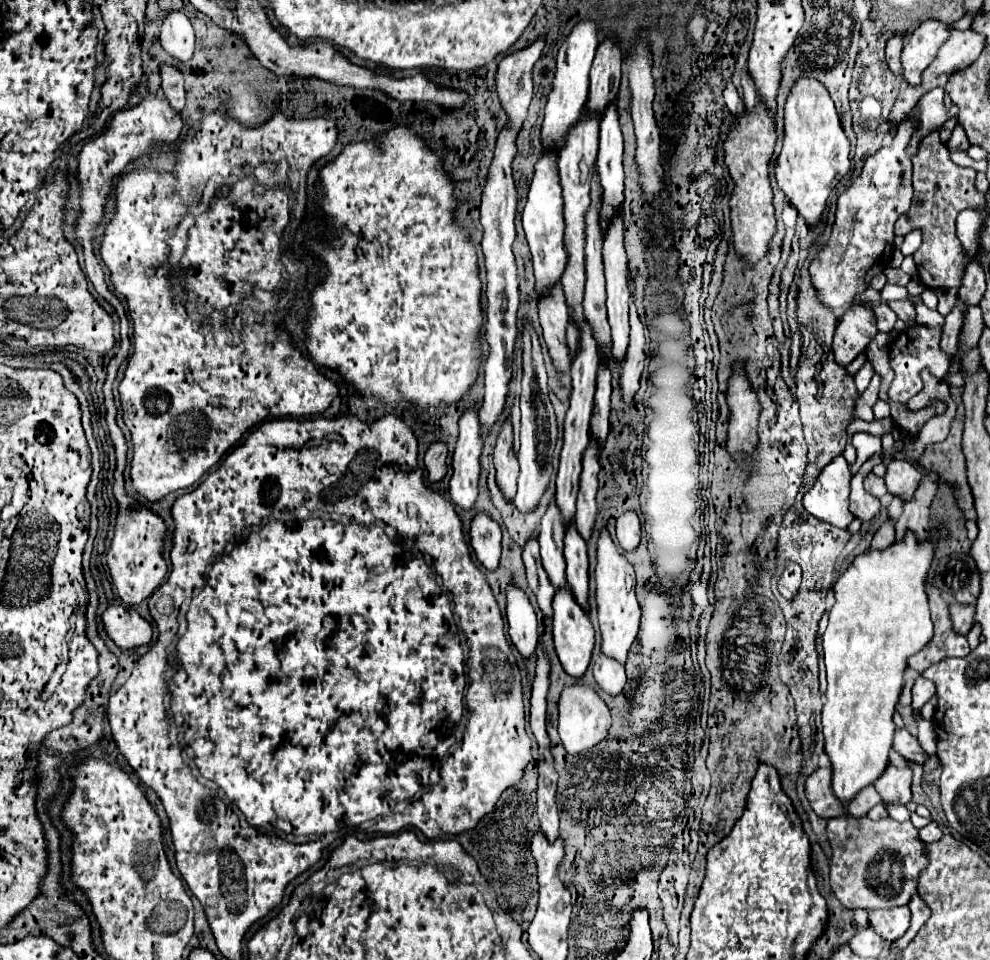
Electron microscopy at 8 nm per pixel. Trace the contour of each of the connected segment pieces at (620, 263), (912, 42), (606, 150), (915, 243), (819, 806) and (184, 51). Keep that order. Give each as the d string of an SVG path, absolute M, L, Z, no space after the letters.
M616 212L616 220L612 220L612 228L608 228L604 236L604 268L606 268L606 292L608 292L608 322L612 328L612 354L614 362L622 362L628 348L628 258L624 250L624 212Z
M966 14L958 22L952 22L952 24L932 20L932 18L920 22L920 26L910 36L906 36L906 40L904 40L902 66L904 66L906 82L914 84L914 86L920 84L922 72L936 58L940 44L944 44L944 40L948 40L948 32L952 32L952 28L962 30L964 26L970 26L972 20L974 20L974 16Z
M616 100L608 104L600 120L600 150L598 150L598 176L604 188L604 202L600 210L600 224L606 232L608 218L616 212L616 206L624 200L624 170L622 170L622 132L620 132L620 114Z
M916 229L904 237L903 244L900 246L899 249L904 256L912 255L914 254L914 252L916 252L916 250L918 250L921 243L922 232L921 230Z
M818 768L806 778L806 798L812 810L820 818L838 818L846 812L846 806L832 796L832 772L830 768Z
M182 10L166 12L160 34L162 48L176 60L188 62L194 54L194 28Z

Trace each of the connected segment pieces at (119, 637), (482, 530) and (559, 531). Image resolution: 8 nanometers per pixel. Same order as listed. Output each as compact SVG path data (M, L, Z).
M122 604L108 606L102 614L102 628L122 650L146 646L152 640L152 626L136 610Z
M480 512L472 518L470 542L480 560L480 564L488 570L494 570L500 560L500 540L502 528L496 520L492 520L486 512Z
M552 498L548 504L546 514L542 516L540 522L540 554L544 562L544 570L548 572L552 584L556 588L562 588L566 584L566 574L564 574L564 524L560 520L560 510L556 508L556 500Z

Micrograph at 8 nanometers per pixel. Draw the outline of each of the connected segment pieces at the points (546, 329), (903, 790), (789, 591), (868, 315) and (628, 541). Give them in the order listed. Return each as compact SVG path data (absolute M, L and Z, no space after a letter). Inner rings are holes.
M560 284L552 288L552 296L544 296L544 300L538 300L538 310L540 310L542 334L548 344L552 362L558 372L568 372L570 370L568 346L566 346L568 308L564 308L564 292L560 292Z
M888 766L874 788L882 796L884 804L890 806L890 804L908 804L910 802L910 798L912 798L910 784L912 784L912 770L910 768Z
M788 562L782 576L778 578L778 592L784 598L794 598L798 588L800 588L800 580L802 580L802 570L800 564L796 562Z
M852 304L852 308L848 308L848 312L836 326L832 342L836 362L848 366L858 354L864 352L864 348L868 346L868 342L874 338L876 332L878 332L876 318L870 306Z
M636 510L624 512L616 520L616 538L624 550L634 550L638 548L640 542L640 518Z

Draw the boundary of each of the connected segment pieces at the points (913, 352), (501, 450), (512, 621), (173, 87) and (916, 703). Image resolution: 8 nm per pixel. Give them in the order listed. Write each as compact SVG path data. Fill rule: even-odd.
M916 324L916 326L904 328L892 340L892 344L890 344L890 366L892 366L896 376L894 376L892 386L888 390L890 400L906 404L914 394L918 394L924 386L924 382L920 378L920 372L924 372L924 370L928 370L938 380L942 380L948 374L948 370L952 366L952 358L942 352L940 336L942 336L942 328L924 328L924 326Z
M506 420L498 434L492 458L494 458L494 466L496 466L496 482L508 498L514 498L516 480L518 480L518 460L512 450L512 442L514 442L512 424L510 424L510 420Z
M510 582L506 588L506 618L512 644L520 650L524 658L528 658L530 654L534 654L538 644L536 614L528 594L518 588L516 582Z
M162 64L160 76L162 76L162 90L164 90L170 106L176 108L178 112L182 112L182 108L184 108L184 74L182 74L182 70L176 66L170 66L170 64Z
M920 676L916 682L914 682L914 688L912 688L912 710L914 714L920 712L920 708L936 694L936 686L932 680L926 680L924 676Z

